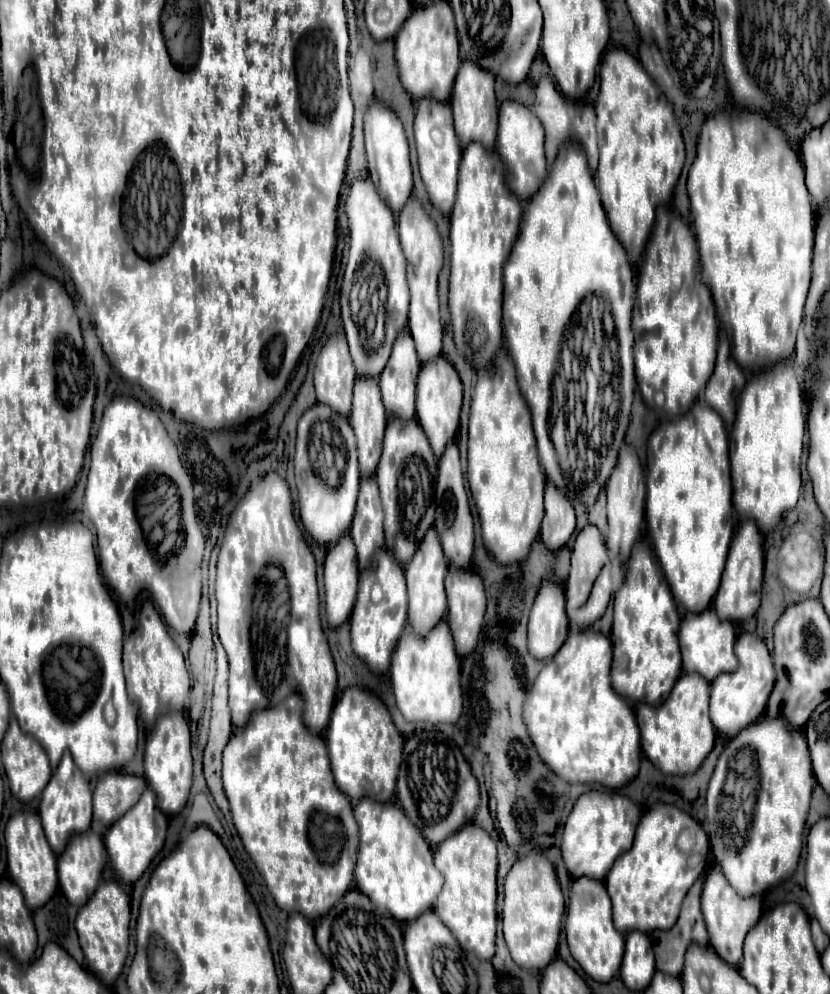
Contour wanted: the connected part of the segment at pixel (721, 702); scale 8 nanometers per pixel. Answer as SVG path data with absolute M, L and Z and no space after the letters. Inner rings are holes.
M742 632L736 638L734 652L738 658L738 668L734 672L722 672L710 684L710 720L714 728L728 738L736 736L742 728L756 722L764 714L768 696L774 688L774 662L764 640L756 634Z

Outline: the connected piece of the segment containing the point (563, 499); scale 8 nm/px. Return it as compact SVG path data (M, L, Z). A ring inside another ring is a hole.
M548 480L544 490L544 520L540 538L550 550L558 550L570 540L574 528L576 528L576 516L570 498L564 492L560 492L556 484Z

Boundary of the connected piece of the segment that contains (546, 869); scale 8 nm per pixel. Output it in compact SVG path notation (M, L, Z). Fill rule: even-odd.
M532 848L524 856L520 856L510 868L504 882L504 938L512 960L530 970L542 972L548 962L556 956L558 936L562 928L564 916L564 894L560 890L556 872L552 862L540 848Z

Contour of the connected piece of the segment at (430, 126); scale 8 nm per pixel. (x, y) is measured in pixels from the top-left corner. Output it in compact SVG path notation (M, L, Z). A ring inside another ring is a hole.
M420 100L414 120L414 136L418 148L418 164L424 186L428 190L430 202L448 214L456 198L456 176L462 158L462 146L452 126L452 108L450 104L436 104L436 100Z

